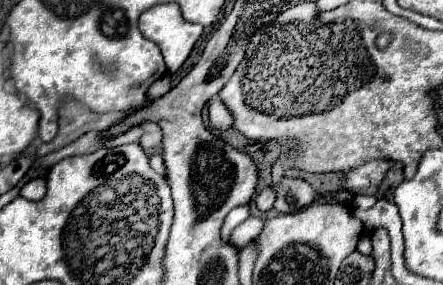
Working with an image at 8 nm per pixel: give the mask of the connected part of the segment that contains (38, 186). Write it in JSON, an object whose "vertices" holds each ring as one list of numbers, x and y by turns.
{"vertices":[[37,178,37,180,27,182,21,188,21,196,27,200,41,200,45,196,45,178]]}

